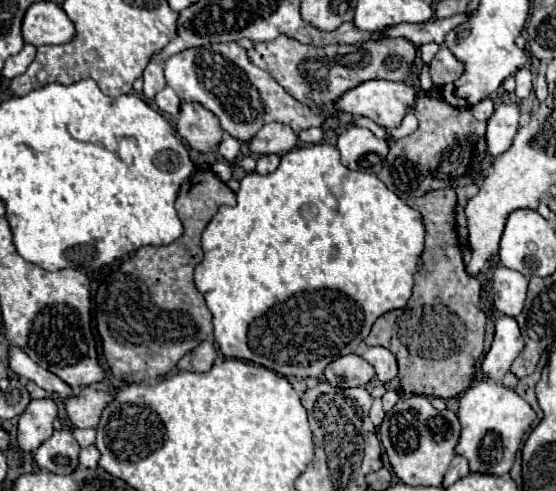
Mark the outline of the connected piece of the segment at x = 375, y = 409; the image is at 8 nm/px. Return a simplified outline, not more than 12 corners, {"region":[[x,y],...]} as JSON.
{"region":[[380,398],[373,400],[369,416],[378,428],[385,417]]}

